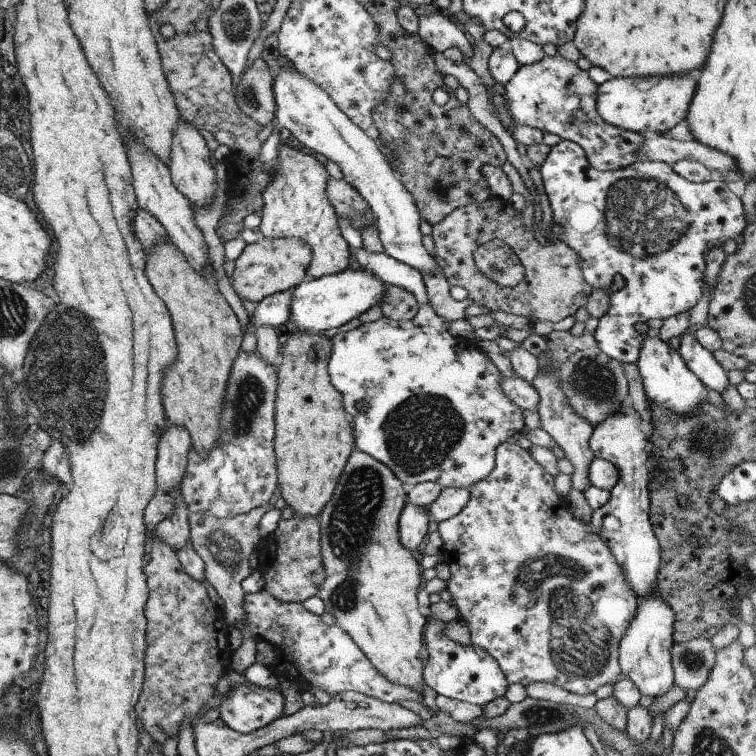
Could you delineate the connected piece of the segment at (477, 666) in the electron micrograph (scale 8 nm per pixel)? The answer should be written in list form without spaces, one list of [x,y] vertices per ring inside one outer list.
[[[428,612],[425,616],[423,642],[428,662],[424,666],[423,678],[425,685],[432,694],[485,706],[499,697],[505,697],[509,683],[500,669],[498,662],[478,646],[462,646],[444,635],[444,624],[439,618]]]

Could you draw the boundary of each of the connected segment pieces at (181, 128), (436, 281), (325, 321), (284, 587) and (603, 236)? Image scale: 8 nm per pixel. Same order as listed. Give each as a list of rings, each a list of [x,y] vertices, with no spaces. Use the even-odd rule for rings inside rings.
[[[184,121],[179,123],[172,138],[172,151],[169,164],[166,165],[171,173],[174,187],[195,207],[208,208],[214,202],[214,193],[218,187],[212,153],[208,149],[206,140],[198,130]]]
[[[440,267],[435,272],[423,272],[423,282],[427,289],[427,298],[432,309],[446,321],[467,319],[465,309],[468,307],[467,299],[457,302],[450,295],[451,287],[446,281],[445,275]]]
[[[350,265],[337,274],[302,282],[294,289],[290,320],[296,324],[296,330],[324,333],[344,326],[374,306],[380,306],[386,294],[387,286],[380,278],[357,265]]]
[[[295,515],[291,519],[280,519],[276,530],[266,536],[258,545],[259,571],[265,578],[265,588],[276,598],[289,603],[303,603],[320,592],[325,579],[321,551],[321,526],[317,516],[306,515],[304,518]]]
[[[565,139],[560,144],[556,144],[556,146],[551,148],[548,157],[539,166],[538,170],[540,171],[540,175],[542,175],[541,183],[543,184],[544,191],[546,191],[546,196],[548,196],[548,201],[550,201],[554,224],[563,228],[563,232],[558,236],[558,239],[578,254],[582,276],[584,276],[584,281],[590,288],[592,290],[606,290],[608,292],[610,307],[606,315],[599,320],[600,323],[593,335],[596,342],[598,342],[600,350],[606,356],[618,360],[621,365],[636,363],[639,360],[640,348],[642,348],[642,340],[644,338],[636,331],[636,324],[646,323],[652,319],[666,320],[666,318],[678,316],[682,312],[689,312],[703,295],[702,286],[704,285],[704,272],[706,270],[706,254],[713,247],[722,247],[730,239],[740,242],[739,238],[742,236],[742,232],[746,230],[746,226],[748,226],[741,198],[738,198],[728,188],[726,182],[714,178],[709,182],[695,184],[674,172],[673,168],[664,162],[637,161],[635,164],[619,170],[598,171],[588,163],[585,151],[576,142]]]

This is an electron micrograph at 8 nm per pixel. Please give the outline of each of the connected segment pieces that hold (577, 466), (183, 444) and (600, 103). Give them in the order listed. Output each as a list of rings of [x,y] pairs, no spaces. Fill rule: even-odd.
[[[540,368],[536,378],[532,380],[532,384],[540,394],[540,403],[538,404],[537,412],[540,416],[541,429],[547,434],[550,434],[556,444],[564,451],[566,458],[570,460],[572,466],[574,466],[574,473],[572,475],[572,488],[582,492],[592,486],[590,480],[588,480],[588,470],[590,470],[590,464],[594,460],[594,452],[590,448],[590,438],[592,438],[593,428],[582,418],[578,418],[578,414],[570,408],[568,400],[566,400],[566,394],[562,392],[560,388],[560,382],[556,378],[556,372],[552,368]]]
[[[167,420],[167,428],[159,438],[156,462],[158,489],[162,488],[168,494],[172,490],[181,489],[180,482],[188,465],[188,454],[191,448],[188,432]]]
[[[690,74],[684,76],[648,76],[648,78],[610,78],[598,85],[596,109],[607,123],[628,132],[645,136],[664,135],[675,128],[687,113],[694,97],[696,82]]]

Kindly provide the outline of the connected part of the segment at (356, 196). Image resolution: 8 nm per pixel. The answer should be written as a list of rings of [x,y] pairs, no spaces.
[[[328,180],[327,196],[336,215],[340,219],[348,219],[354,229],[362,230],[375,224],[375,217],[369,205],[361,198],[361,195],[348,182]]]

